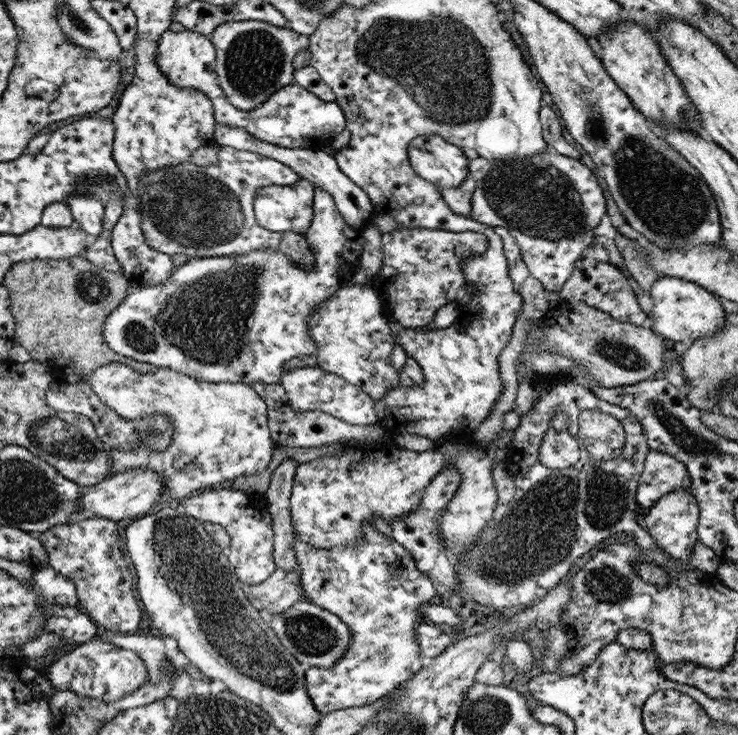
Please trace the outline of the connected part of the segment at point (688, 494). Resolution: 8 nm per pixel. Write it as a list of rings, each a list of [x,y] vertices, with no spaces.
[[[680,489],[658,499],[644,515],[642,524],[656,544],[659,544],[658,548],[661,548],[673,560],[682,560],[683,564],[687,564],[686,560],[689,560],[694,544],[699,540],[698,521],[699,506],[694,493],[691,489]]]

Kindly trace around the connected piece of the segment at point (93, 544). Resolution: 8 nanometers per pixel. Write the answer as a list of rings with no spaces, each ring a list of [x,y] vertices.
[[[86,517],[70,524],[52,526],[44,532],[34,531],[31,535],[41,541],[47,554],[49,566],[74,582],[79,607],[87,613],[94,623],[104,626],[108,633],[129,634],[137,629],[142,610],[136,599],[134,599],[136,598],[134,588],[132,588],[134,576],[130,572],[130,562],[124,559],[122,550],[118,545],[118,540],[120,540],[118,524],[112,520]]]

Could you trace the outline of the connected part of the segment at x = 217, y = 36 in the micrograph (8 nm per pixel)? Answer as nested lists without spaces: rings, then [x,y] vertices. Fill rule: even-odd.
[[[245,20],[221,22],[210,39],[216,49],[216,72],[219,85],[222,87],[228,102],[233,104],[238,110],[248,111],[260,106],[274,92],[283,86],[294,82],[295,68],[293,60],[297,52],[309,47],[309,37],[298,34],[289,28],[280,28],[269,22],[261,20]]]

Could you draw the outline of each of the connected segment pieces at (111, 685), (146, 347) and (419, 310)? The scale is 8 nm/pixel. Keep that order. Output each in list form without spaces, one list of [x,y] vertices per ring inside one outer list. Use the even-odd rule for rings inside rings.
[[[100,636],[76,646],[71,653],[62,655],[49,666],[45,676],[56,692],[71,690],[78,696],[90,696],[103,702],[116,702],[138,690],[149,680],[145,662],[134,651],[116,646],[107,637]]]
[[[315,187],[313,198],[313,219],[311,220],[310,228],[304,234],[308,244],[308,250],[314,254],[314,265],[310,266],[308,271],[300,269],[300,266],[292,263],[290,257],[282,255],[280,251],[256,250],[248,255],[236,255],[234,257],[211,257],[197,258],[190,257],[189,260],[176,267],[176,271],[170,275],[170,279],[166,282],[152,287],[143,287],[142,289],[130,291],[129,295],[122,301],[122,304],[116,310],[108,314],[106,324],[103,326],[103,337],[106,344],[118,354],[131,358],[138,362],[144,362],[154,365],[158,368],[168,368],[186,374],[191,378],[204,382],[242,382],[252,386],[256,382],[263,384],[278,384],[283,376],[283,366],[288,360],[297,356],[314,356],[318,352],[318,347],[315,345],[314,339],[309,333],[310,315],[312,311],[320,305],[320,302],[328,300],[330,296],[334,296],[339,287],[351,282],[355,272],[360,268],[361,255],[365,244],[365,238],[360,234],[361,229],[354,228],[349,225],[344,219],[340,211],[335,207],[334,202],[329,200],[328,192],[323,188]]]
[[[396,228],[384,233],[381,238],[382,270],[374,282],[368,284],[378,293],[385,305],[389,319],[400,323],[404,329],[428,326],[440,308],[455,302],[467,289],[464,262],[474,256],[482,256],[488,250],[488,240],[480,232],[450,232],[449,230],[432,230],[423,228]]]

